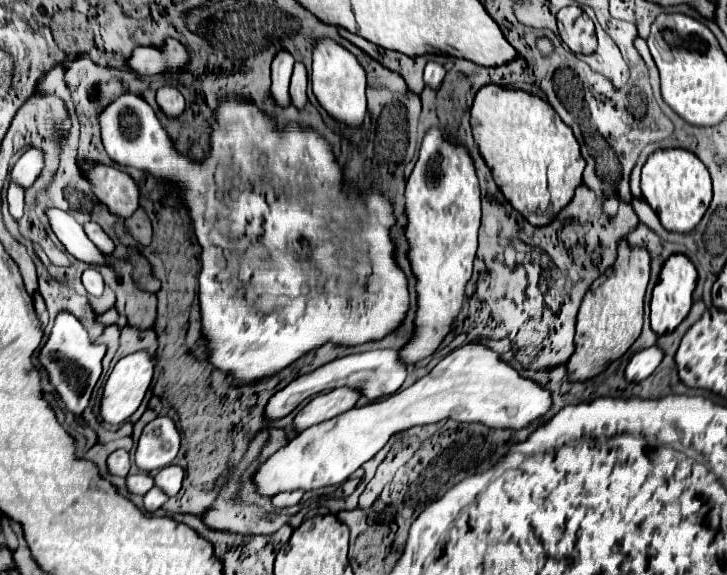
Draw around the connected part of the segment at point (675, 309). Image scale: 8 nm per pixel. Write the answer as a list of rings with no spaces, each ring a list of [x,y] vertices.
[[[676,254],[676,256],[670,256],[666,260],[666,264],[660,272],[660,280],[654,286],[652,304],[650,304],[650,308],[652,308],[650,326],[656,334],[662,336],[662,334],[668,334],[668,332],[676,330],[676,326],[686,318],[686,314],[690,312],[690,306],[692,306],[692,292],[694,292],[696,280],[698,280],[696,268],[684,254]]]

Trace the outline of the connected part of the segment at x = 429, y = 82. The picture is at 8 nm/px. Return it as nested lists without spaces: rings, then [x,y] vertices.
[[[430,60],[430,62],[426,64],[426,68],[424,68],[424,82],[426,82],[426,86],[430,86],[430,88],[436,90],[436,88],[442,84],[444,74],[446,74],[444,66],[438,64],[438,62],[434,62],[434,60]]]

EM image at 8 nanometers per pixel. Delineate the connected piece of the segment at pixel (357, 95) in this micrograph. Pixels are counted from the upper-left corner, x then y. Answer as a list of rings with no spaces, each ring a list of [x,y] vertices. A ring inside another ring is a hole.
[[[318,38],[312,50],[312,90],[330,116],[358,126],[366,114],[366,74],[352,52],[330,38]]]

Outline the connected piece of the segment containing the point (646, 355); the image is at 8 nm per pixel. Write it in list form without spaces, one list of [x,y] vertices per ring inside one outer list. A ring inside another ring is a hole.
[[[652,346],[652,348],[646,348],[646,350],[640,350],[632,356],[632,360],[628,362],[626,366],[626,380],[628,382],[640,382],[644,378],[648,378],[656,368],[658,364],[662,362],[662,350],[658,346]]]

